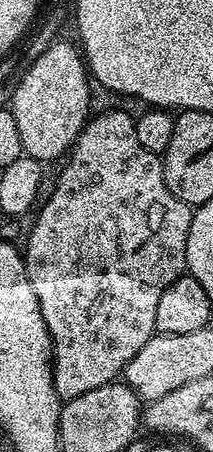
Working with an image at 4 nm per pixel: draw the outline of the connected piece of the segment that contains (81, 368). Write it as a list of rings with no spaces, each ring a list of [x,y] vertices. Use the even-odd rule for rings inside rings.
[[[100,110],[95,116],[88,118],[82,133],[69,152],[69,158],[62,164],[63,172],[60,173],[47,204],[45,199],[38,208],[39,216],[36,217],[35,224],[31,227],[31,236],[27,239],[27,251],[25,247],[29,285],[33,285],[33,293],[37,293],[37,301],[41,305],[41,317],[45,317],[45,325],[49,329],[51,376],[55,392],[61,401],[81,397],[81,393],[90,393],[93,389],[101,389],[101,385],[114,383],[122,376],[129,361],[133,361],[133,356],[145,346],[145,341],[149,341],[152,335],[156,334],[157,301],[161,301],[161,293],[165,293],[165,289],[169,289],[169,285],[173,285],[173,281],[177,281],[180,275],[187,271],[187,238],[193,214],[192,208],[177,197],[173,197],[173,193],[169,193],[163,180],[160,156],[149,153],[149,149],[144,149],[141,141],[137,141],[135,120],[130,114],[126,111]]]

